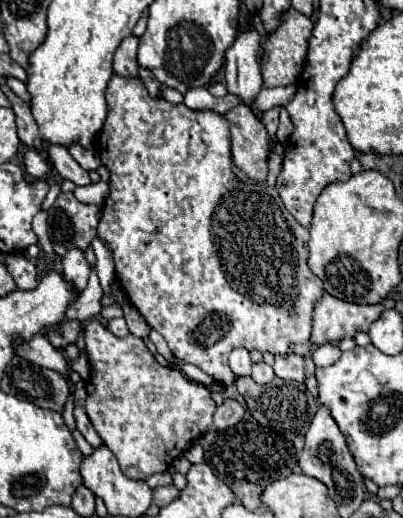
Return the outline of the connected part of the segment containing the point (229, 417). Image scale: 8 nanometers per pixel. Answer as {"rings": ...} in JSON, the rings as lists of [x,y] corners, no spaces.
{"rings":[[[235,399],[223,401],[223,405],[219,405],[213,415],[213,425],[215,429],[229,429],[243,419],[243,413],[245,413],[245,407],[239,401]]]}

